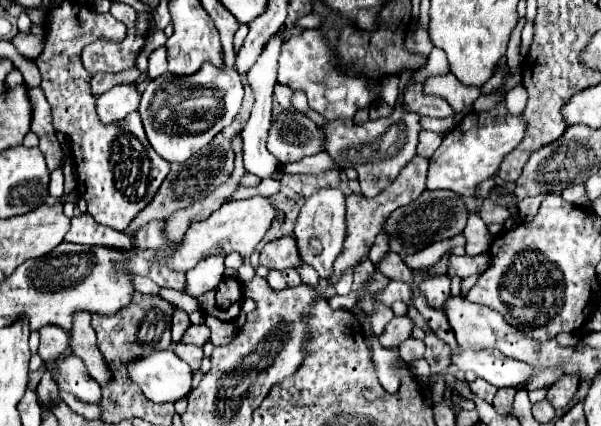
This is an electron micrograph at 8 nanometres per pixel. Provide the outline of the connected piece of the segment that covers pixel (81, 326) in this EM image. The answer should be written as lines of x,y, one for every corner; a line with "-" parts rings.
76,312
76,320
72,322
70,348
72,348
72,354
76,354
84,360
90,376
98,384
110,382
108,366
104,364
104,358
100,356
100,350
96,346
96,332
90,326
90,314
88,312

